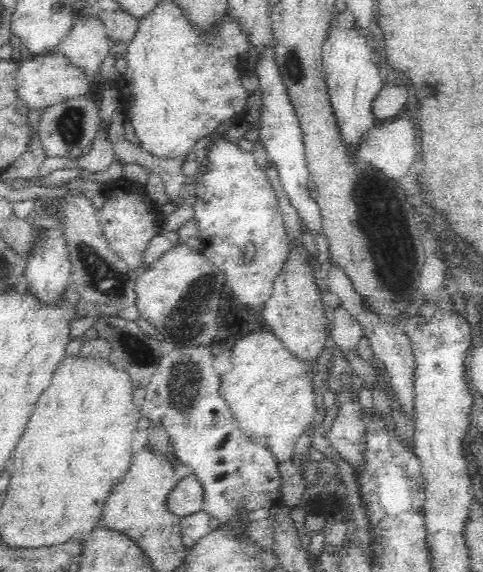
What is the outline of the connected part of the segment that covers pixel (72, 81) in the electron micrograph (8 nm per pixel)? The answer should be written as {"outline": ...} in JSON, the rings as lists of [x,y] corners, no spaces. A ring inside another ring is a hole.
{"outline":[[[52,51],[36,55],[30,61],[18,66],[17,91],[29,110],[42,111],[53,103],[89,94],[91,91],[92,80],[88,74],[59,52]]]}

